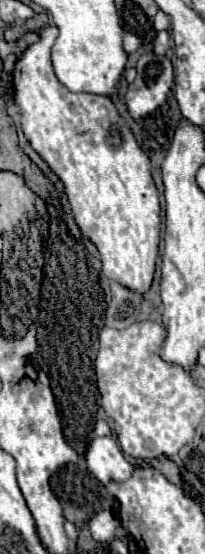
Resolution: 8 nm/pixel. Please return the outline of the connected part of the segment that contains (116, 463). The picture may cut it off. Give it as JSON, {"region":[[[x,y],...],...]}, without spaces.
{"region":[[[112,435],[108,437],[94,437],[86,447],[86,463],[88,471],[100,481],[126,481],[134,467],[126,461],[120,445],[114,441]]]}

